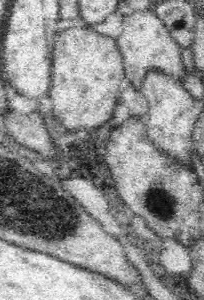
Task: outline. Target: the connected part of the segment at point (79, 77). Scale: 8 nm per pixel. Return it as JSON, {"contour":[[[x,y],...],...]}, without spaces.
{"contour":[[[91,25],[61,30],[54,38],[51,85],[48,94],[54,106],[54,118],[67,129],[68,133],[79,131],[81,128],[87,128],[92,132],[112,119],[114,109],[121,98],[119,84],[126,77],[121,50],[115,40],[95,32]]]}

